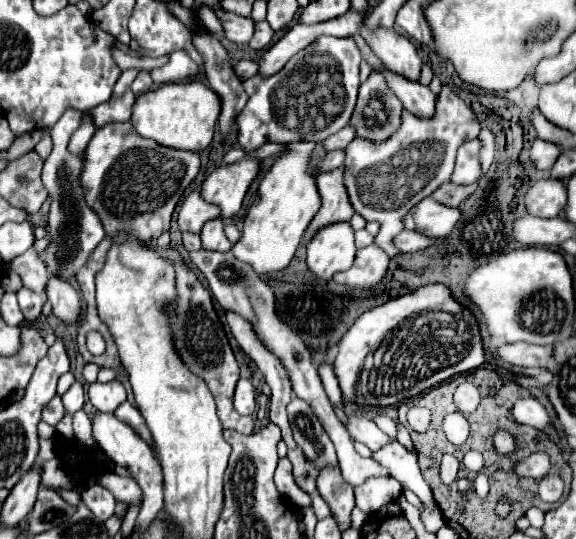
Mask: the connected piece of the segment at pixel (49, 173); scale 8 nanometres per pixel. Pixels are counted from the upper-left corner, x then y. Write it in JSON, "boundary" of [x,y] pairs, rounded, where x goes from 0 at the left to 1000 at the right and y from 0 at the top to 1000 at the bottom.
{"boundary":[[[115,204],[108,212],[108,219],[87,241],[94,275],[90,275],[87,289],[76,297],[76,312],[73,312],[73,341],[87,367],[83,438],[80,438],[87,453],[73,468],[73,486],[80,490],[80,497],[90,512],[101,512],[104,519],[125,519],[125,523],[128,523],[135,501],[153,490],[167,456],[184,442],[184,427],[174,412],[170,397],[149,378],[146,349],[139,341],[139,319],[146,312],[146,286],[125,286],[118,278],[122,252],[139,234],[139,223],[142,223],[142,208]]]}

